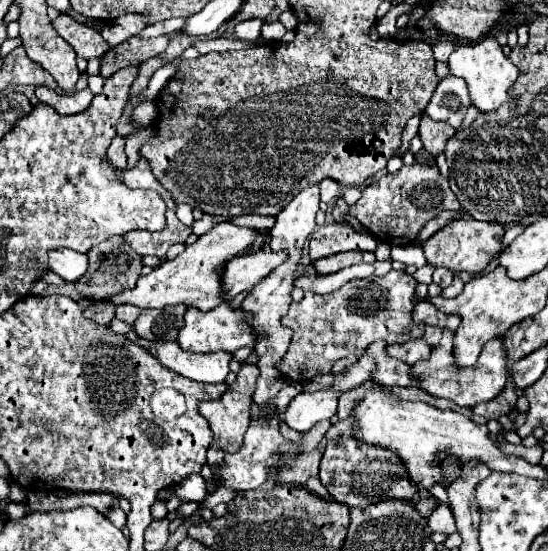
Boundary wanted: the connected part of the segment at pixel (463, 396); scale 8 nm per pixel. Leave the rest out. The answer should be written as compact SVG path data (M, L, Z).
M445 329L441 343L431 349L431 355L425 361L417 361L417 365L413 365L413 373L417 373L417 377L423 377L419 387L429 391L435 397L451 399L461 407L475 407L477 403L495 399L505 389L505 383L509 381L509 369L507 369L509 359L505 353L503 337L495 337L493 341L489 341L481 351L481 357L477 359L477 365L473 367L457 367L455 353L453 353L453 337L455 331Z

